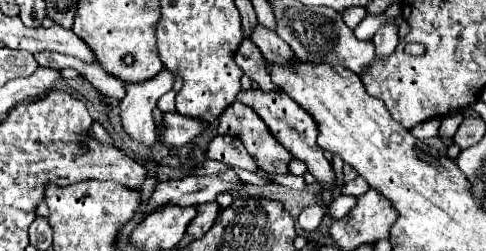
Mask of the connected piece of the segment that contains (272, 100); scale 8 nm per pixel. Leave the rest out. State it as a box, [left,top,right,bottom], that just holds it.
[237,90,339,190]

